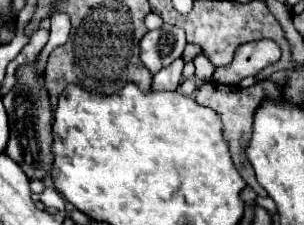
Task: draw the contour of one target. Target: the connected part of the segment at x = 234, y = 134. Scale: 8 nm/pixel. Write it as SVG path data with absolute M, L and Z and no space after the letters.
M208 81L208 83L204 83L204 85L196 91L194 97L196 97L196 103L198 103L198 105L210 107L210 109L214 109L214 111L220 115L220 119L222 119L222 123L224 123L224 137L226 137L226 141L228 141L228 145L230 145L230 153L232 153L232 161L234 161L236 169L240 171L242 179L244 179L258 195L266 197L266 191L258 185L256 175L254 175L254 169L252 169L252 165L250 165L250 161L248 161L248 157L246 157L246 145L248 145L250 139L252 139L252 117L254 117L254 111L260 107L260 103L262 103L264 99L274 99L276 103L282 101L282 99L280 99L280 91L278 91L278 85L272 83L272 81L260 81L260 83L256 83L254 87L244 89L244 87L238 87L238 85L222 85L222 83L216 83L216 81Z

